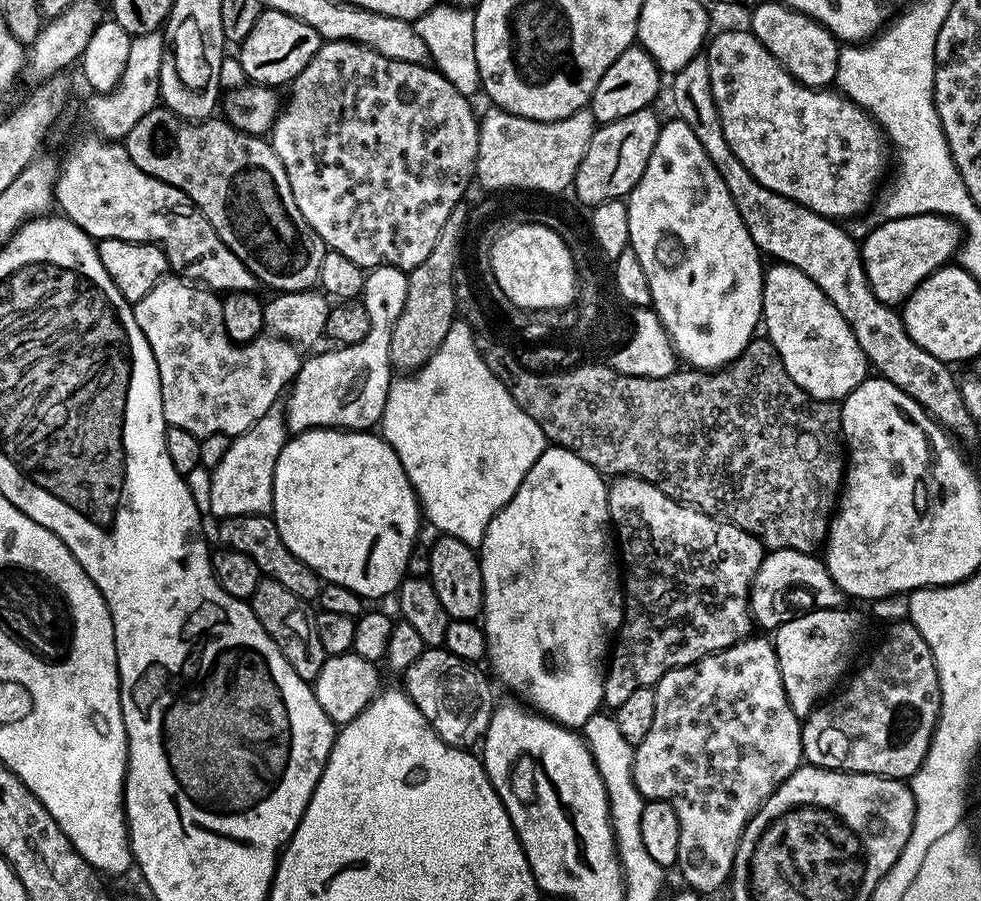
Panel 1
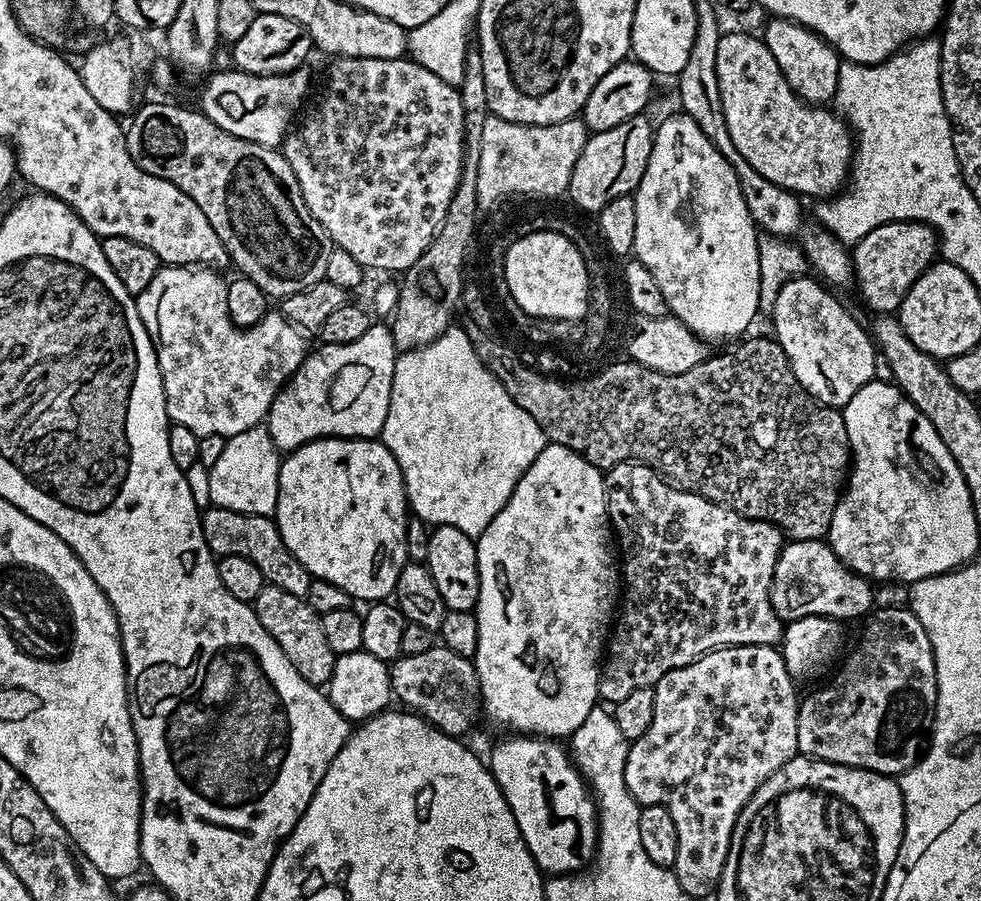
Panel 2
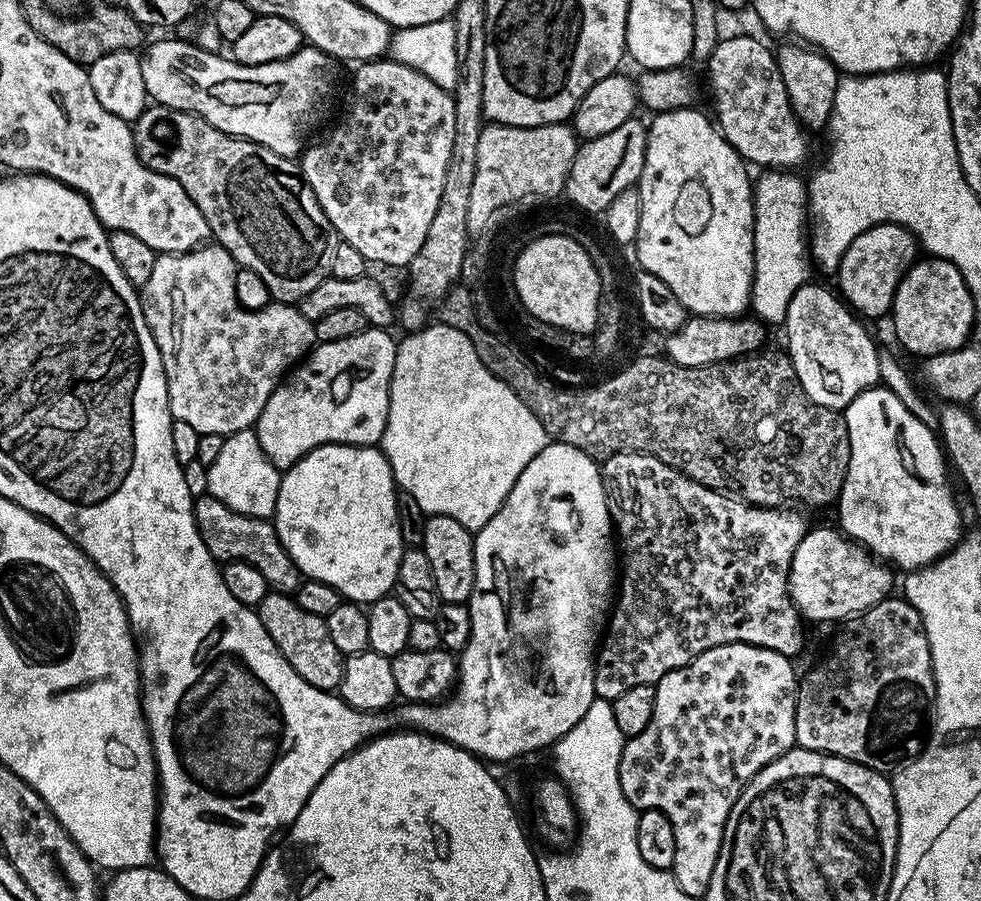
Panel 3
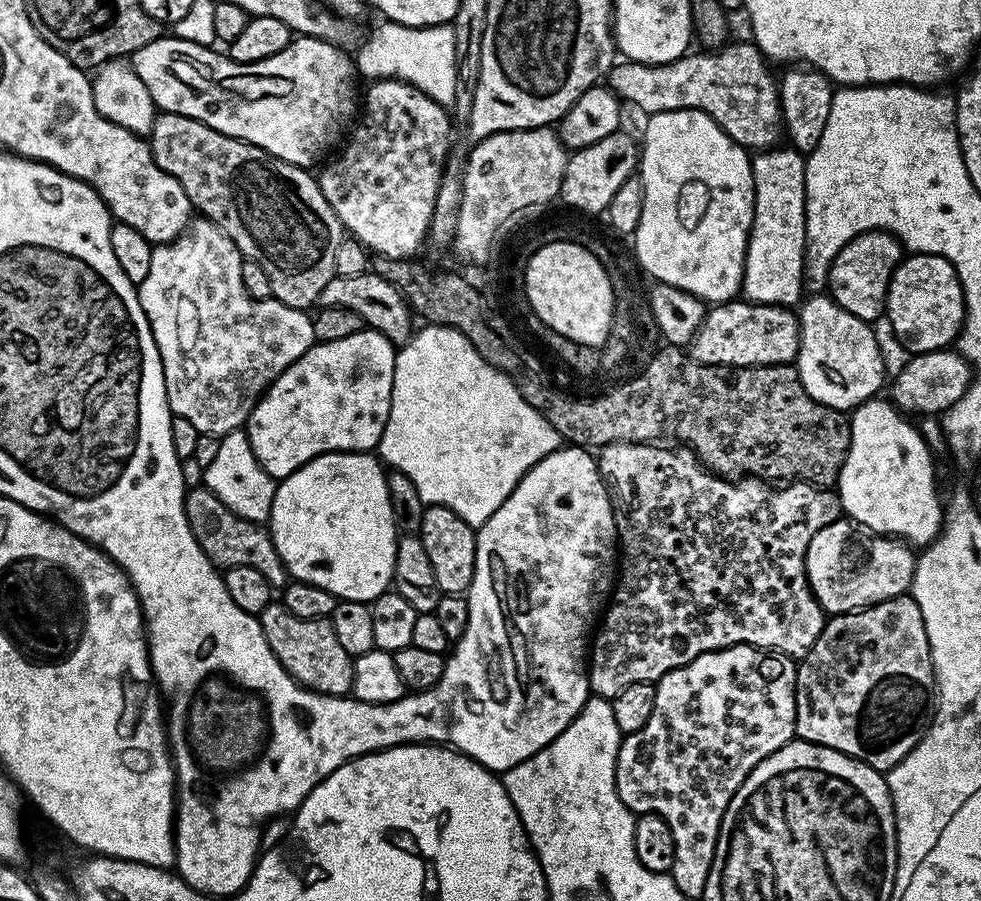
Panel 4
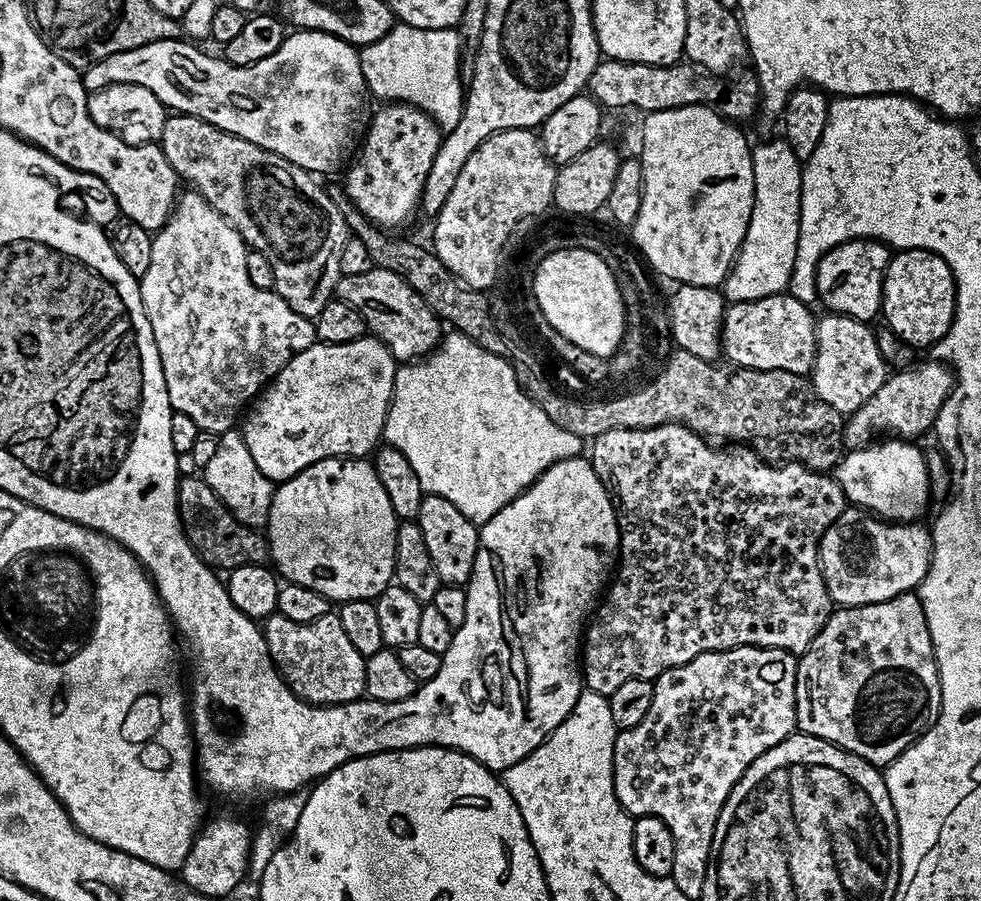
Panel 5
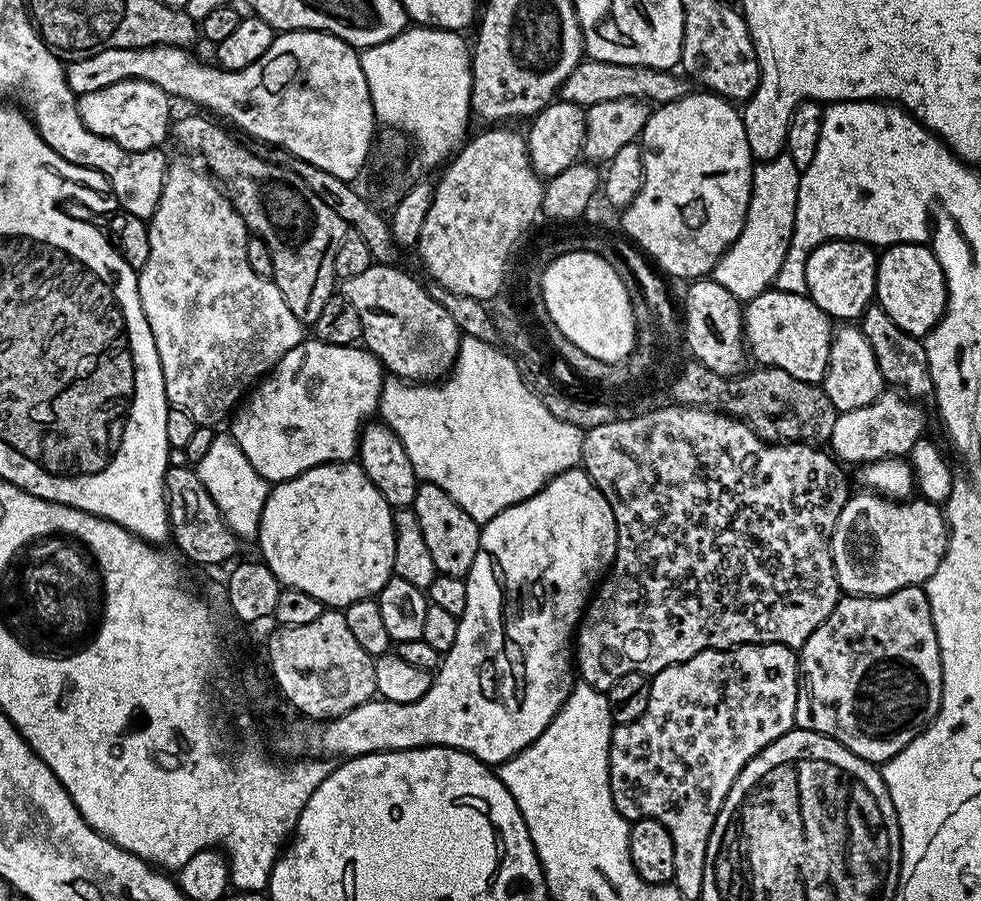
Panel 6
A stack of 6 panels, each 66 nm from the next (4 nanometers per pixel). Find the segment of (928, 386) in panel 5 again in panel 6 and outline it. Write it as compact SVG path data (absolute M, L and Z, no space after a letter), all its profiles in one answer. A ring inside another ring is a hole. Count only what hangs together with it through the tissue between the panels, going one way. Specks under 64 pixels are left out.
M885 390L878 399L870 402L870 406L839 413L830 441L831 455L845 465L855 466L872 464L876 460L907 457L924 436L924 412L916 404L919 403L915 399L899 391Z

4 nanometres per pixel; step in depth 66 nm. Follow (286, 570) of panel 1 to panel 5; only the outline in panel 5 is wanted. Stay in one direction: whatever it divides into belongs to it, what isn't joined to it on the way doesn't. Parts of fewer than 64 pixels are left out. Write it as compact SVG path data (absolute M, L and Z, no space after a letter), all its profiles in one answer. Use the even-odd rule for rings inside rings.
M203 475L180 476L176 486L176 505L184 537L213 570L231 570L238 566L268 564L268 538L263 531L244 525L222 503L218 494L207 484Z

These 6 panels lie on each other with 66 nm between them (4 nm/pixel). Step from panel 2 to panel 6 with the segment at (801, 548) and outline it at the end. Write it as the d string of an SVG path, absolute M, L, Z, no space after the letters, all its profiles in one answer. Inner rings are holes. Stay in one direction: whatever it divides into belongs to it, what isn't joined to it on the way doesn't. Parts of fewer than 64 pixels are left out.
M871 490L849 495L832 535L834 570L841 593L885 596L906 586L923 585L938 570L948 545L948 521L939 504L923 498L889 498Z

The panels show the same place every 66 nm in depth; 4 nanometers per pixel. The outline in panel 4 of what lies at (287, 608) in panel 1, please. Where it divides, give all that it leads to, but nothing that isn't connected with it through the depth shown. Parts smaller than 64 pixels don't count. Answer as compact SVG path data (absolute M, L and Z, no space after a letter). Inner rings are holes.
M283 602L268 604L266 610L260 612L258 619L270 650L274 650L280 665L303 688L308 688L311 692L321 692L324 696L346 696L351 693L354 657L346 654L346 649L338 643L331 619L294 618L294 614L286 610Z

